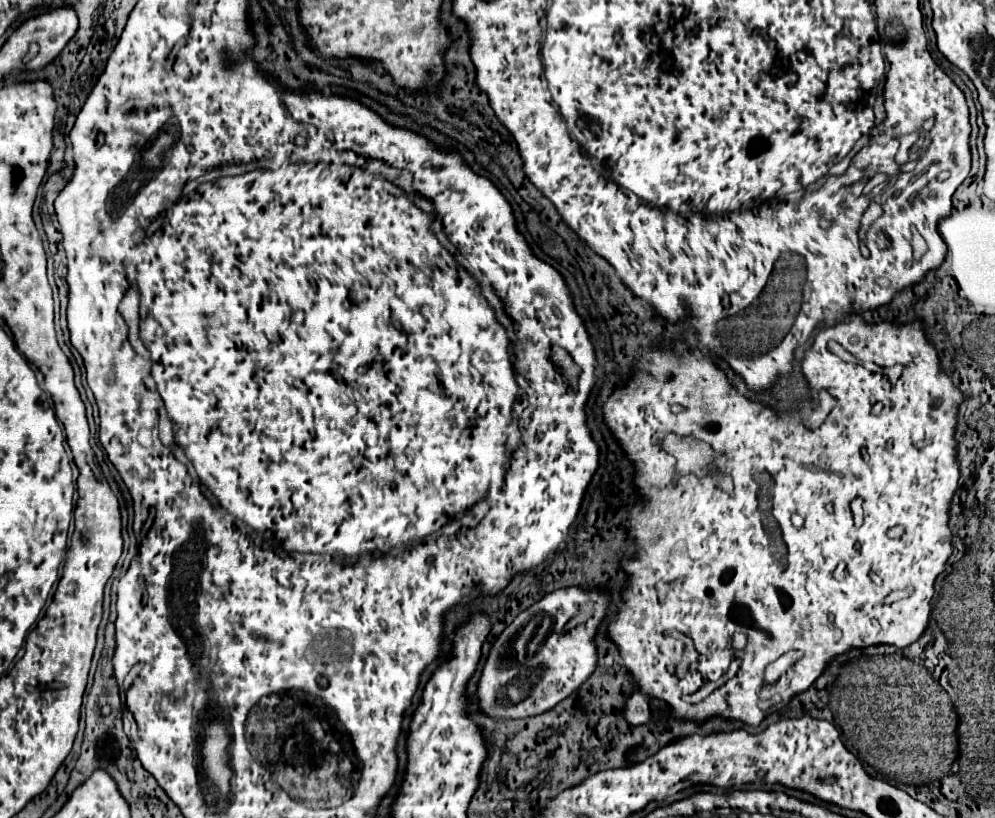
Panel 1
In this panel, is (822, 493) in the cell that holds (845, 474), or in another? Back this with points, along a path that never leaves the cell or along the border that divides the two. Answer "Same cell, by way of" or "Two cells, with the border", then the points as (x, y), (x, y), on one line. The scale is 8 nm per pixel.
Same cell, by way of (847, 488), (831, 496)

